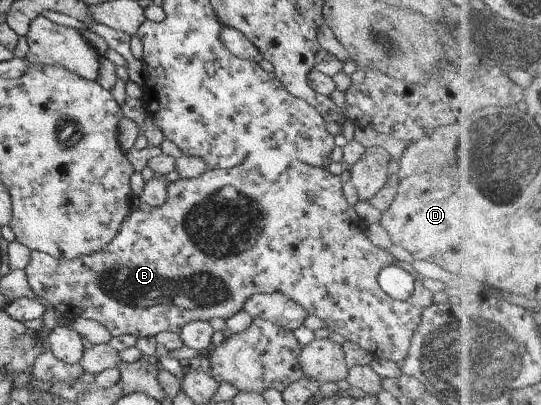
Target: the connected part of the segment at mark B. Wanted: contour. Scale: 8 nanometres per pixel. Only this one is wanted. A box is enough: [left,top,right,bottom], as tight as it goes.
[23,144,437,364]

